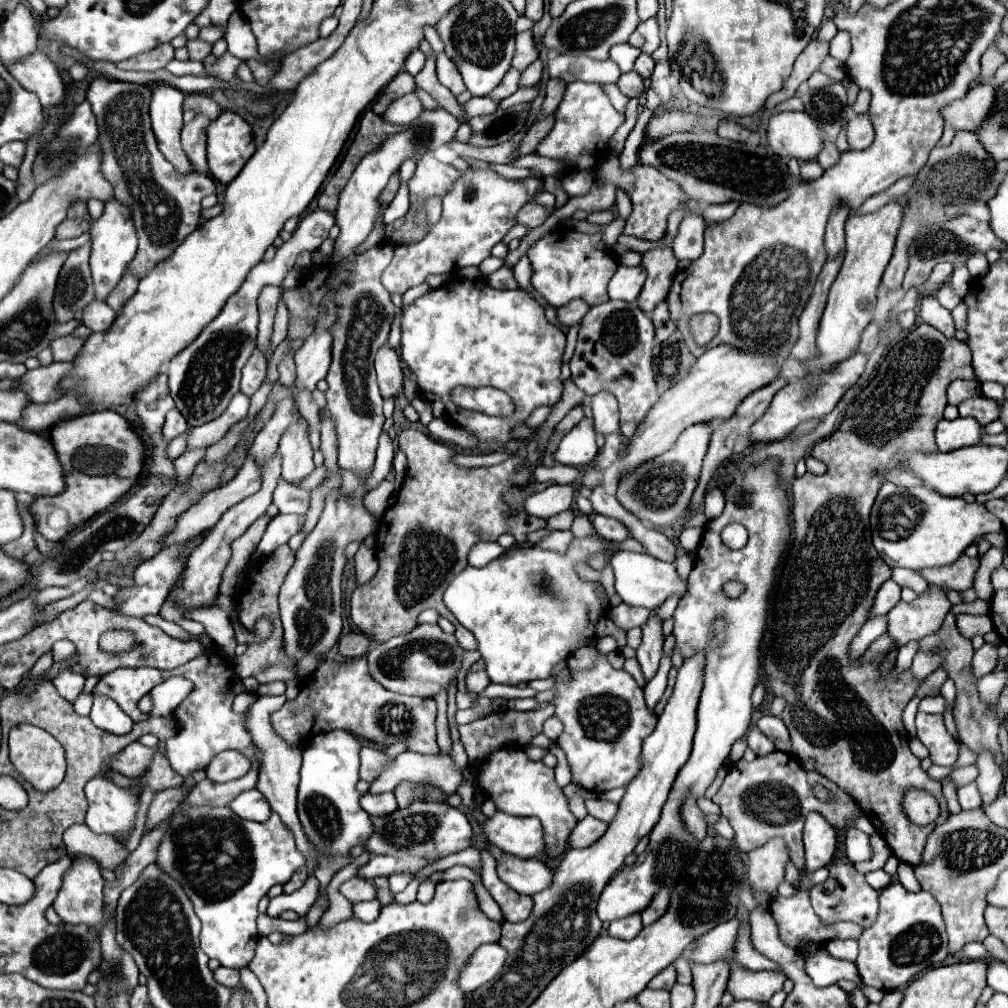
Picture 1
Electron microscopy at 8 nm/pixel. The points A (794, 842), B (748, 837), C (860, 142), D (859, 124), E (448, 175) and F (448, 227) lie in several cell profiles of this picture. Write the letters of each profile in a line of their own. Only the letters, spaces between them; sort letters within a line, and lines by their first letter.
A B
C D
E
F

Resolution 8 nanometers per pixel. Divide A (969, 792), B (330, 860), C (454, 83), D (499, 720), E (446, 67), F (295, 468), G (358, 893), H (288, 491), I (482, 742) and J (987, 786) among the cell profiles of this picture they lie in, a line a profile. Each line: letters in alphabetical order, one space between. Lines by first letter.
A
B
C E
D I
F
G
H
J

